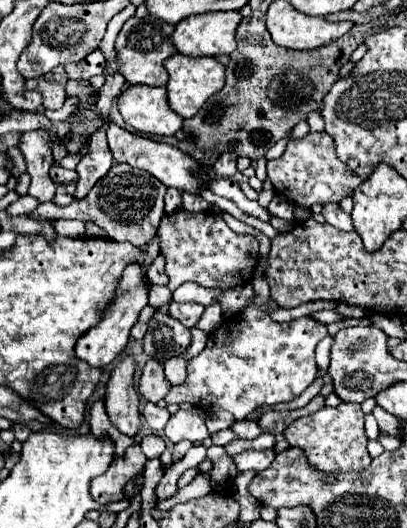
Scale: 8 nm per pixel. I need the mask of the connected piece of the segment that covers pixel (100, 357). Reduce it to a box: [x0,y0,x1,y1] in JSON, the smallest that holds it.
[75,261,149,367]

